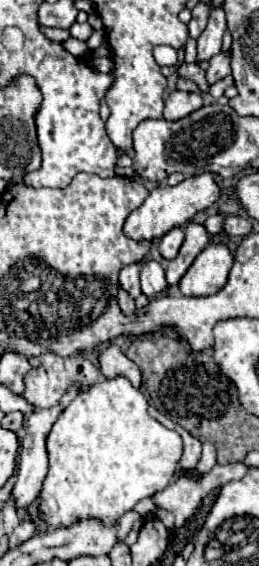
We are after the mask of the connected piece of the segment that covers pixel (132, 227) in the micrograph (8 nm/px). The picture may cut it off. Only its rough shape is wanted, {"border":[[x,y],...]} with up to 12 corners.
{"border":[[212,172],[158,186],[126,236],[160,238],[220,198]]}

